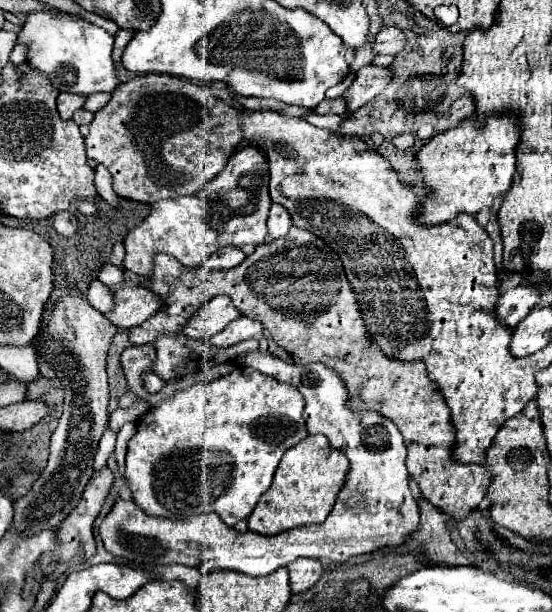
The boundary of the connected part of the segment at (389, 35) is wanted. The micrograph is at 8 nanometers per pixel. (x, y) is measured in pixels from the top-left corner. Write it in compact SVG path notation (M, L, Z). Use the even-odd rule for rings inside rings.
M384 26L374 40L374 50L378 54L396 54L398 50L404 50L404 46L406 34L398 30L398 26Z

